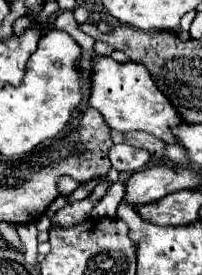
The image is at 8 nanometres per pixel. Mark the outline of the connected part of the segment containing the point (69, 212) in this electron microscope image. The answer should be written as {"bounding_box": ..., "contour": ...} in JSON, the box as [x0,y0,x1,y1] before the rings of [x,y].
{"bounding_box":[52,181,112,227],"contour":[[[112,181],[100,183],[86,199],[74,201],[72,205],[66,205],[60,211],[56,211],[56,215],[52,219],[52,227],[72,227],[74,223],[82,223],[82,219],[88,219],[92,207],[106,195],[106,189],[110,187],[110,183]]]}

